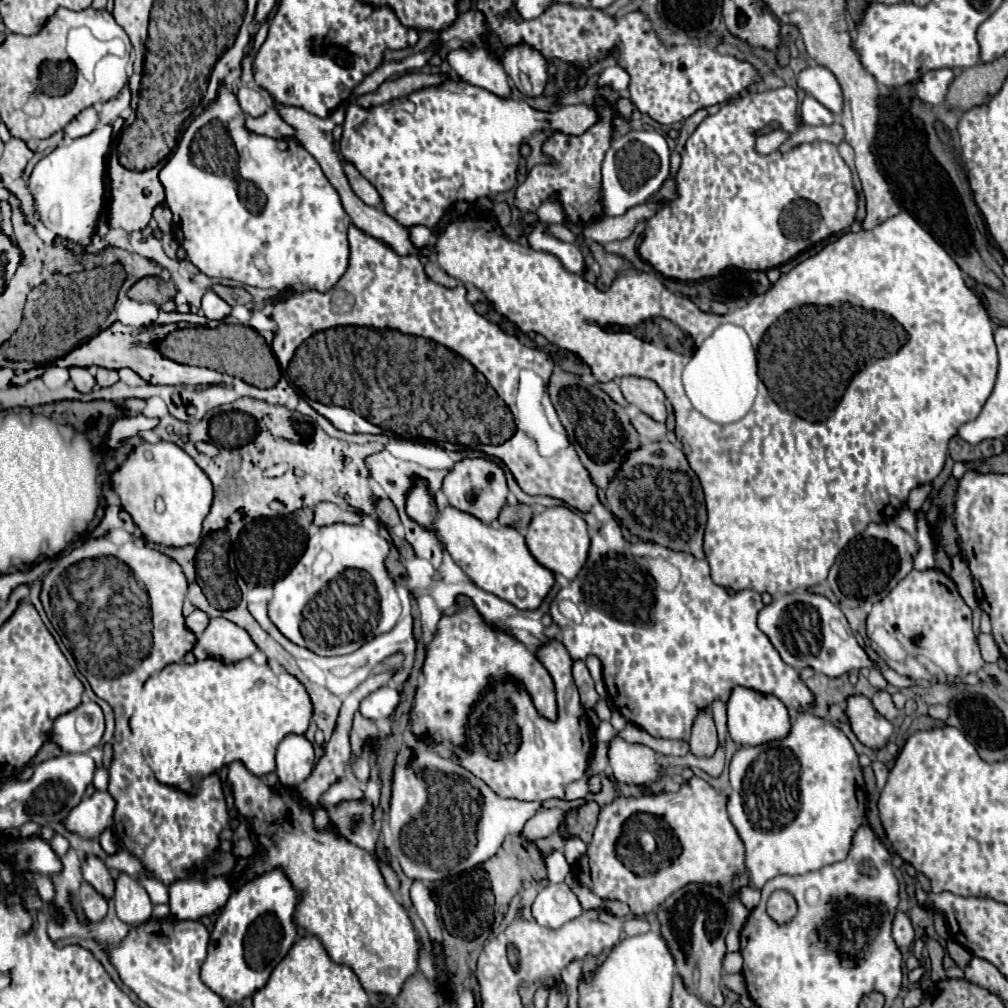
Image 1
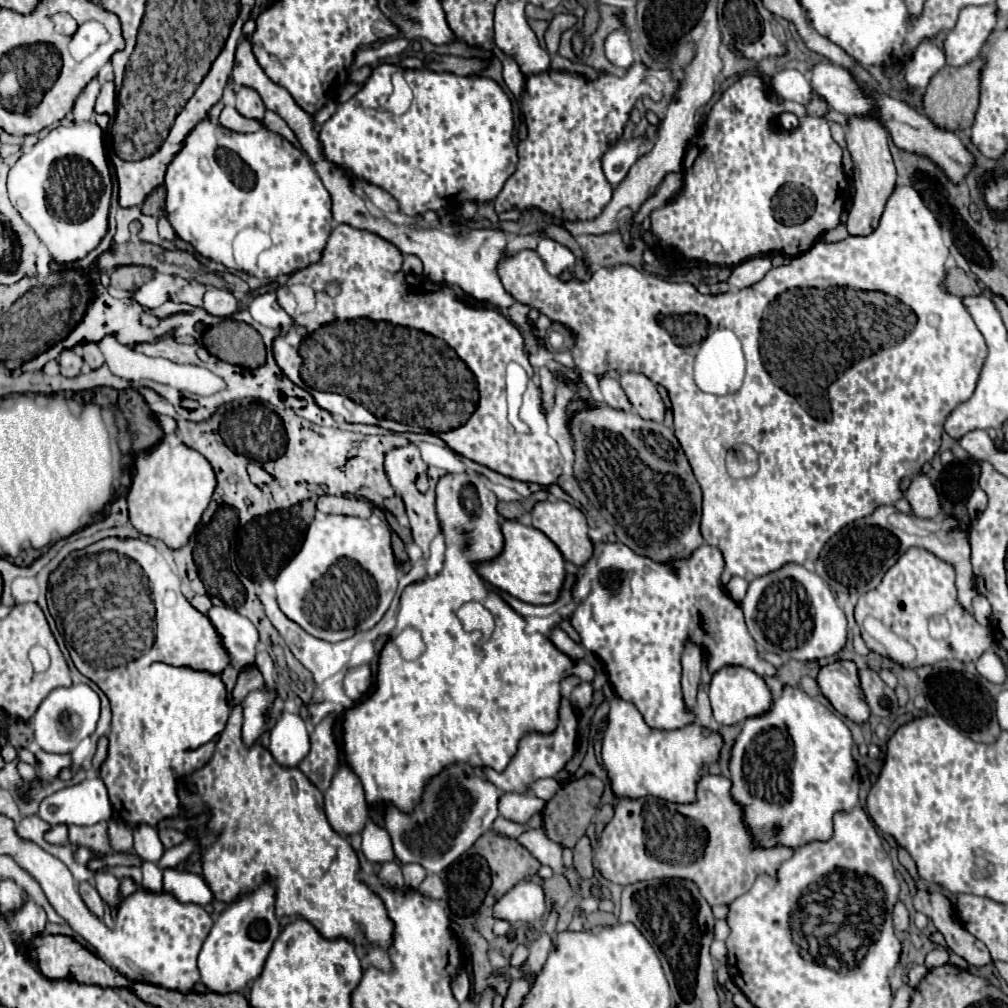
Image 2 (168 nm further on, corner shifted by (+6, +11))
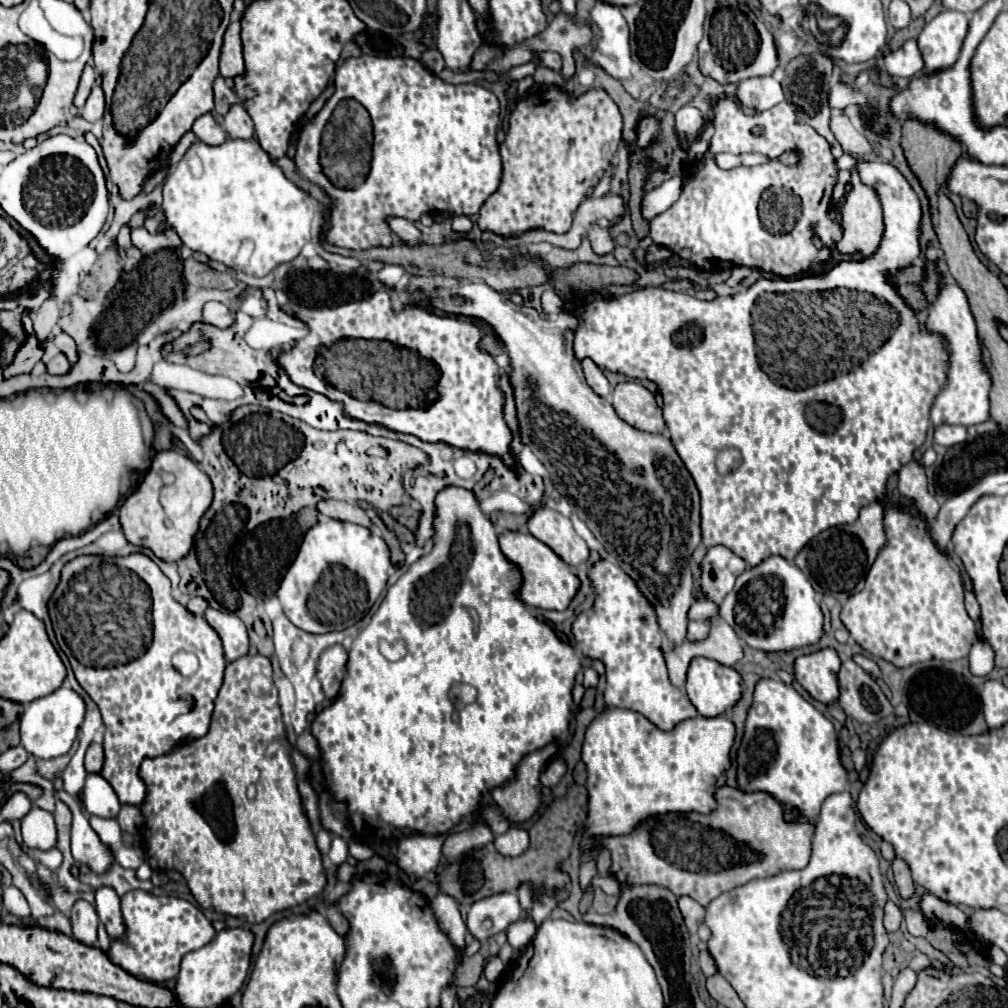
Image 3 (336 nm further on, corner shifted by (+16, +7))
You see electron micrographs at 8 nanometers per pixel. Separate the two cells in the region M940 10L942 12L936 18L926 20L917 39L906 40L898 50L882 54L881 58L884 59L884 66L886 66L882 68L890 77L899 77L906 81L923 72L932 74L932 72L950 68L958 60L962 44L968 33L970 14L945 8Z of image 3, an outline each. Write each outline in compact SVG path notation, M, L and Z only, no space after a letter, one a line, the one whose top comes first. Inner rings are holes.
M942 8L942 12L926 20L917 38L918 49L924 60L924 72L932 74L950 68L958 60L968 33L970 14Z
M917 39L906 40L898 50L882 54L881 58L886 66L882 67L883 70L893 78L899 77L906 81L924 72L924 60L918 49Z

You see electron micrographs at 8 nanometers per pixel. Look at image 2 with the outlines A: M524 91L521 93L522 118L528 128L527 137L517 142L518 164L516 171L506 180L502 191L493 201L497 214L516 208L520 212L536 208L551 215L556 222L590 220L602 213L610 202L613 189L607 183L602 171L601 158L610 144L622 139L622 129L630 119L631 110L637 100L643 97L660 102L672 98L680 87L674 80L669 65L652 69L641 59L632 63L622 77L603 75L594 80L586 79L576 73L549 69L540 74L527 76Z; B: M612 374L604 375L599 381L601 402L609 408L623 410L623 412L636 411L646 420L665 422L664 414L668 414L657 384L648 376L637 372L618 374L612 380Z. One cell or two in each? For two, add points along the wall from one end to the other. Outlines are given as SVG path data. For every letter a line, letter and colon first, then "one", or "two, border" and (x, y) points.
A: one
B: two, border (617, 376), (619, 385), (633, 408)

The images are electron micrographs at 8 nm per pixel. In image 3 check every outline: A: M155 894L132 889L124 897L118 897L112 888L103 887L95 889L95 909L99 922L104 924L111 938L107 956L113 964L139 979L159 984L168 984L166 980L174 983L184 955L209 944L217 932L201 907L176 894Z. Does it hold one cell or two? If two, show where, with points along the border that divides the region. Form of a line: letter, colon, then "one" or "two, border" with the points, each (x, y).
A: two, border (121, 897), (120, 910), (123, 917), (124, 934), (111, 940)

